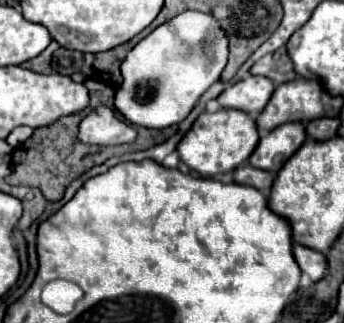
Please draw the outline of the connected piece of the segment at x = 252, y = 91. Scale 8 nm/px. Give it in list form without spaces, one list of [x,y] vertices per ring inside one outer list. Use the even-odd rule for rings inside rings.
[[[248,76],[232,86],[228,86],[220,96],[218,102],[222,108],[242,110],[250,116],[258,116],[258,112],[266,106],[274,92],[274,82],[264,76]]]

